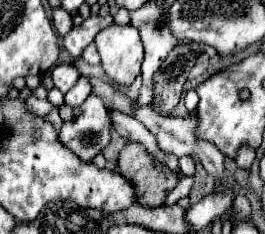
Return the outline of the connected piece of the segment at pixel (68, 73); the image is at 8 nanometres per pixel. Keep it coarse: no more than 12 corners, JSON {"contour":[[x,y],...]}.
{"contour":[[72,63],[52,69],[54,87],[70,91],[80,73]]}

